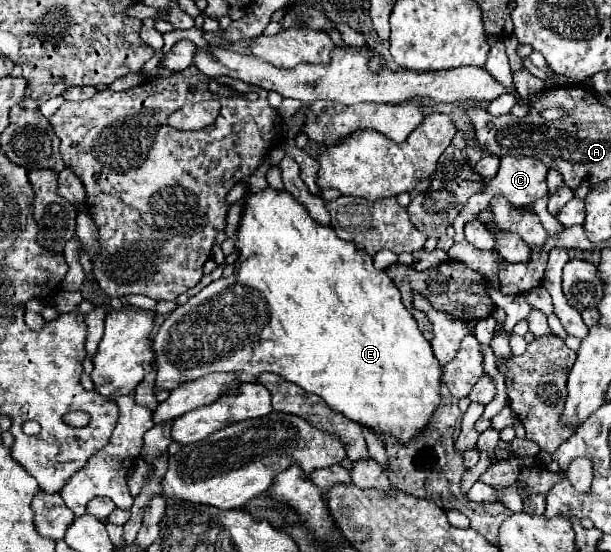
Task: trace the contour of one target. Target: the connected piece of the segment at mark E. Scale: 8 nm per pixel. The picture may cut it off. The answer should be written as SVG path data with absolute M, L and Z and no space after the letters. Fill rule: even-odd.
M268 187L256 195L248 193L244 197L244 201L246 201L246 211L244 211L240 227L238 227L236 245L240 249L240 257L236 261L234 281L238 285L250 287L250 289L210 289L206 295L208 305L194 305L194 297L190 297L190 301L186 305L178 307L176 311L170 313L170 317L162 323L158 335L152 341L154 351L158 355L158 359L156 359L156 365L158 365L156 389L172 391L182 383L196 381L196 379L206 377L210 373L238 373L240 383L260 383L258 377L268 371L268 373L276 373L276 375L284 377L290 383L296 383L306 393L314 393L314 395L322 397L324 403L332 411L342 413L344 417L348 417L348 419L352 419L352 421L356 421L368 429L374 429L380 435L388 433L392 439L400 441L402 445L408 445L408 441L412 443L416 439L416 435L420 433L420 429L424 429L430 423L430 419L432 419L432 415L440 403L442 367L434 359L430 343L420 333L416 321L412 319L412 313L404 307L404 303L400 299L400 291L396 289L392 279L386 275L386 271L378 271L372 265L372 257L368 253L360 253L360 249L348 245L348 241L340 241L336 237L336 233L332 233L332 227L322 227L316 221L312 221L312 217L304 209L304 205L296 203L296 199L290 193L286 193L286 191L280 193L280 191L274 191L272 187Z

